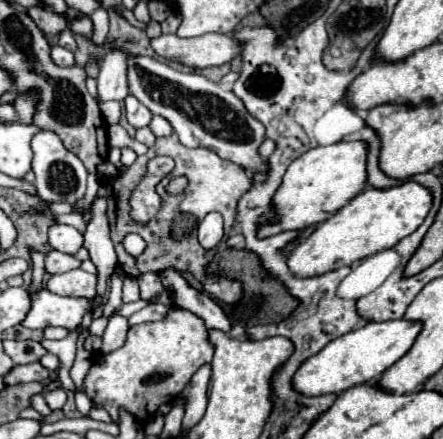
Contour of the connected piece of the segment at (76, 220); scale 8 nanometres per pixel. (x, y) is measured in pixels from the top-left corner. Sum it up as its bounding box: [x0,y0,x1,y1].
[54,212,86,232]

